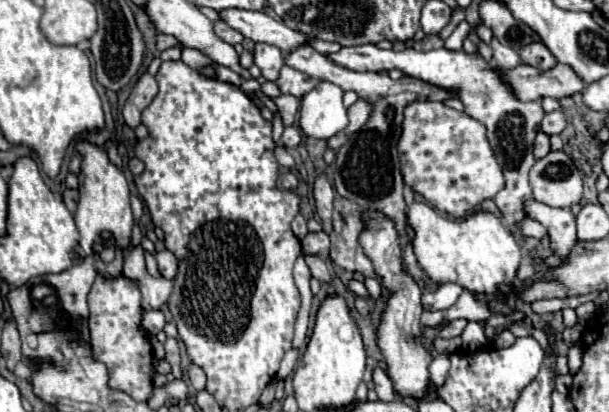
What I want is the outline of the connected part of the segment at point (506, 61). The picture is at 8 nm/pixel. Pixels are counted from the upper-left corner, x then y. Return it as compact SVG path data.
M496 38L490 42L490 48L494 50L494 62L498 68L502 70L510 70L510 68L516 68L520 64L520 56L514 48L508 48L508 46L502 46Z

